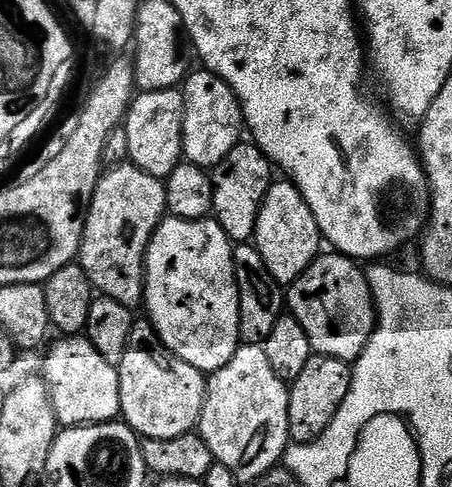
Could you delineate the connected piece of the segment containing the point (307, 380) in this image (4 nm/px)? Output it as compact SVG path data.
M321 355L308 359L304 371L300 371L300 375L296 375L296 379L289 386L288 427L291 442L306 445L330 426L336 411L340 411L340 403L344 403L352 387L353 378L351 366L340 359Z

